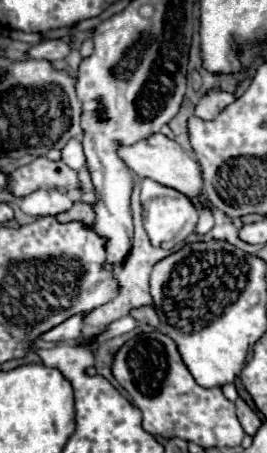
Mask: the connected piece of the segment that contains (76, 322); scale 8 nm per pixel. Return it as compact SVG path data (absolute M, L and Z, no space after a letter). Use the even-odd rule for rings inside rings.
M82 314L70 316L68 320L64 320L62 324L50 328L48 332L44 332L40 338L46 342L58 342L58 344L70 344L74 340L78 340L82 336Z

